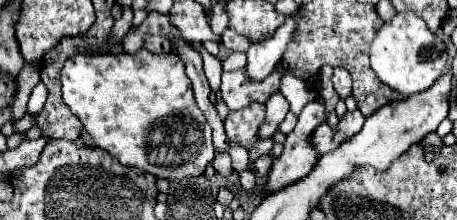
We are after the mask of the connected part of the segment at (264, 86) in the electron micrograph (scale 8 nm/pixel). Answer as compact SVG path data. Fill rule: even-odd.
M245 68L235 70L235 72L223 72L223 82L221 82L221 98L227 104L229 110L241 110L249 106L253 100L255 102L267 102L267 98L275 92L279 92L281 84L281 72L275 68L267 80L251 82L245 74Z

